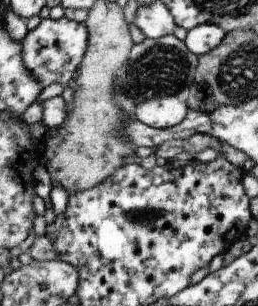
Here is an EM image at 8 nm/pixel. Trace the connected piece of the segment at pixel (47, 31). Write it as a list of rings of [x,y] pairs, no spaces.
[[[65,17],[60,20],[42,19],[42,22],[23,39],[22,60],[24,66],[34,74],[34,78],[38,78],[38,82],[42,82],[44,88],[54,82],[65,87],[72,84],[86,48],[88,48],[88,30],[85,22],[72,22]]]

